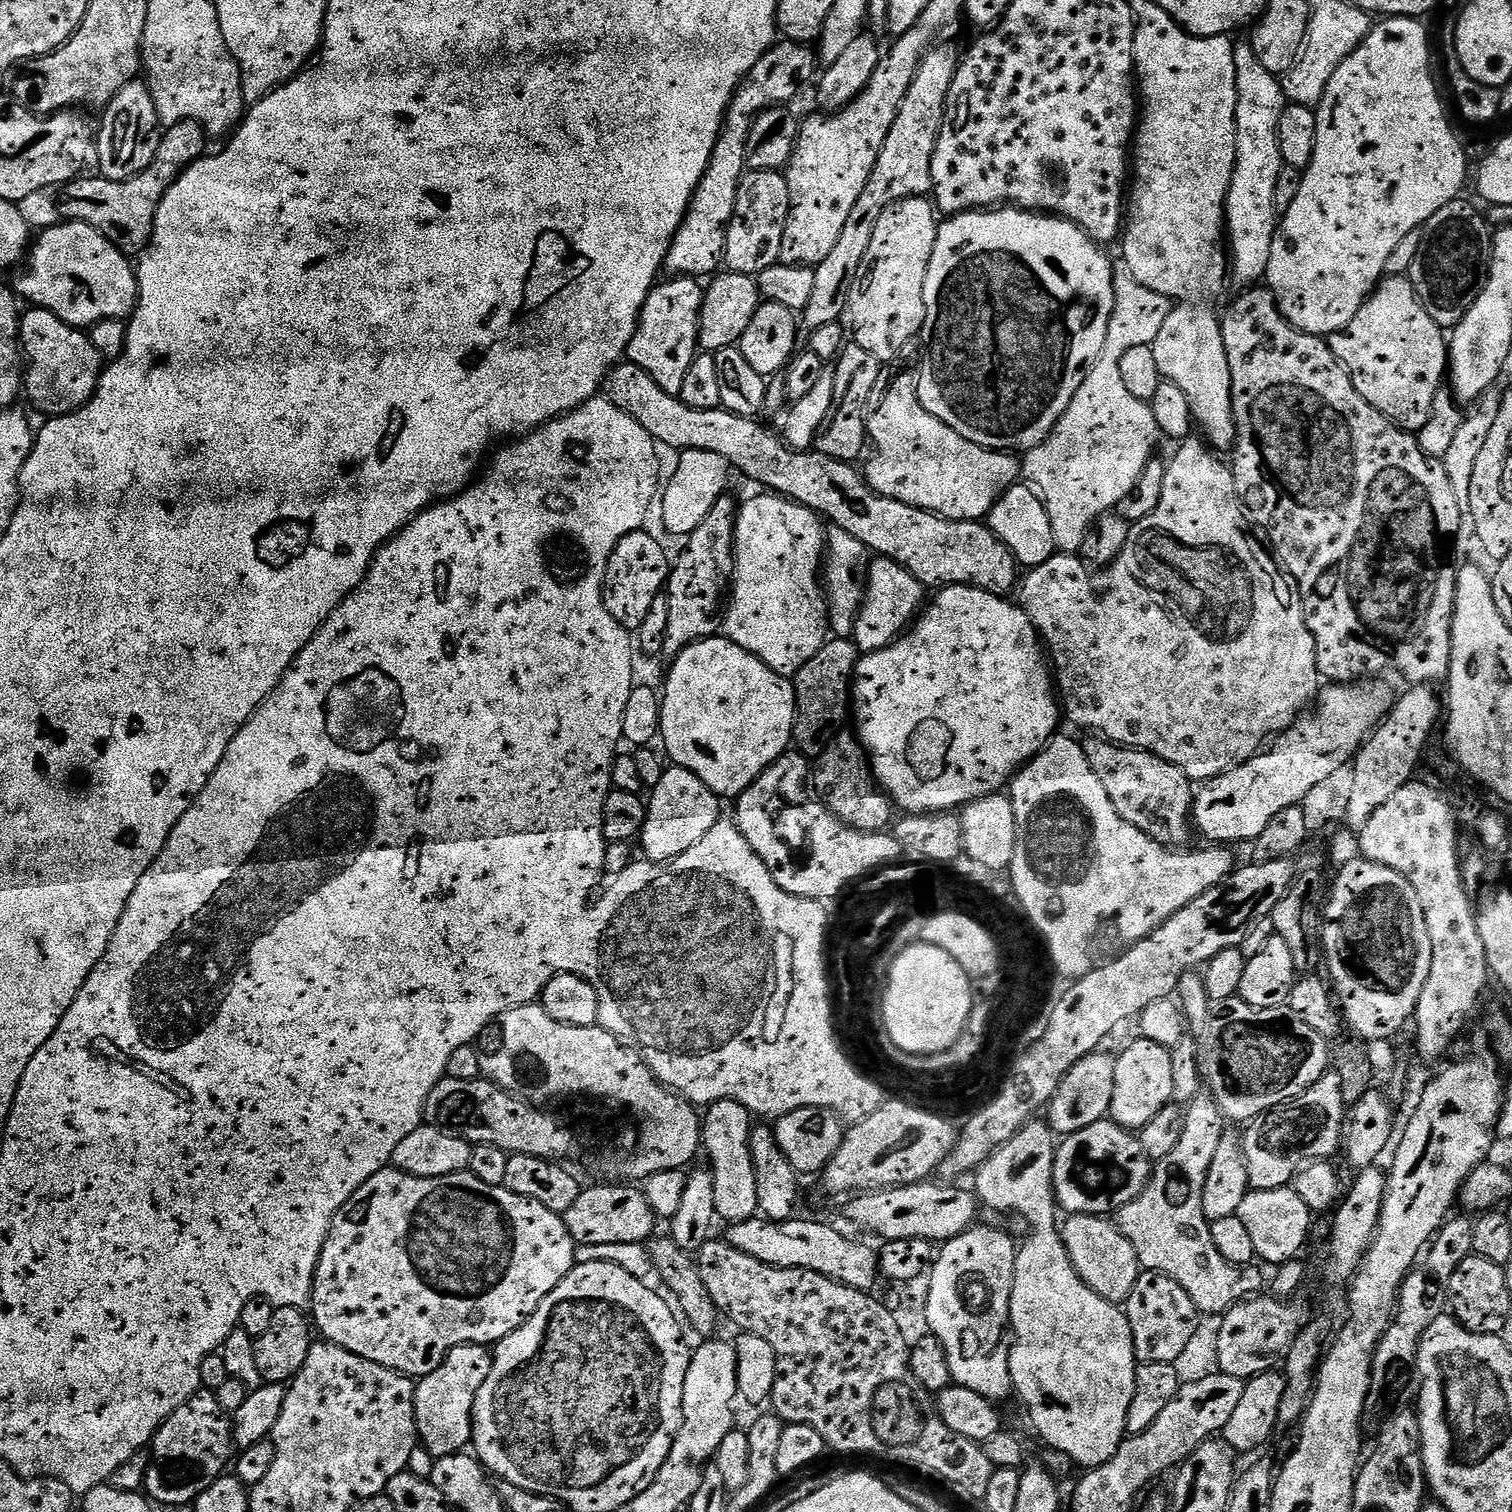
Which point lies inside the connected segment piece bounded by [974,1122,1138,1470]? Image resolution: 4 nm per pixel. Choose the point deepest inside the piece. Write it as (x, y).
(1073, 1364)

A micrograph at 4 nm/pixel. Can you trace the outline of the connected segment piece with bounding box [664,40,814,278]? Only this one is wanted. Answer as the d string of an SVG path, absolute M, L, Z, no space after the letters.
M794 40L773 43L762 54L762 58L758 58L758 62L748 71L746 79L732 95L732 101L728 103L724 115L724 129L720 131L704 177L698 182L688 213L684 215L680 229L674 234L664 258L664 268L672 271L669 273L673 277L704 278L704 275L707 277L715 273L723 265L728 224L732 220L740 178L746 171L746 146L752 124L758 113L765 112L767 108L787 105L787 100L795 98L796 87L800 84L800 72L810 71L812 60L814 64L814 52L810 49L808 44L797 44Z

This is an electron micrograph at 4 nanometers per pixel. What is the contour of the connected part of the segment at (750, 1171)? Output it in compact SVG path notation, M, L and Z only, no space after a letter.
M719 1100L707 1105L702 1112L702 1152L708 1155L706 1164L714 1178L714 1206L717 1217L721 1221L728 1220L729 1225L753 1219L758 1212L758 1182L754 1182L754 1162L750 1158L750 1134L753 1127L753 1113L733 1100Z

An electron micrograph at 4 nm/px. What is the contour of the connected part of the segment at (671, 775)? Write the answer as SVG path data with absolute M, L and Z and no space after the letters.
M665 767L662 778L656 784L651 785L650 792L652 792L652 797L647 797L646 800L644 825L638 837L638 844L644 847L644 856L648 860L653 860L653 865L663 866L674 858L686 854L686 850L690 850L694 842L702 842L702 838L706 838L706 834L710 834L712 827L722 818L721 797L715 796L693 772L685 768Z

